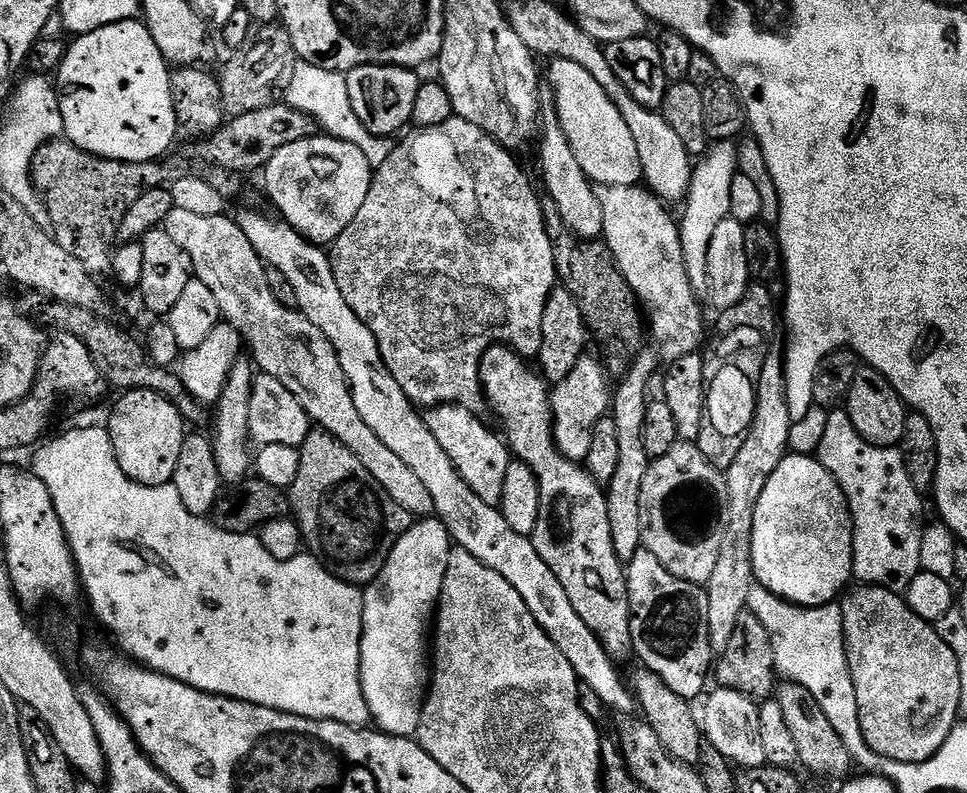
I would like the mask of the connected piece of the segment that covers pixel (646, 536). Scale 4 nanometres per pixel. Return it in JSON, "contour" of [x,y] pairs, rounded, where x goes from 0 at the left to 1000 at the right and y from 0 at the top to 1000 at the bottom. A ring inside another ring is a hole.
{"contour":[[[701,557],[697,562],[693,562],[693,567],[689,567],[689,573],[685,573],[685,578],[671,584],[668,593],[668,603],[664,603],[662,652],[664,653],[664,678],[662,680],[662,685],[665,695],[676,699],[676,704],[680,704],[680,709],[685,709],[685,714],[689,714],[689,719],[693,724],[697,724],[697,729],[705,729],[709,734],[721,739],[731,739],[734,729],[738,725],[738,714],[743,709],[743,697],[747,689],[747,678],[751,675],[751,657],[755,653],[755,633],[751,623],[749,595],[746,591],[739,590],[734,583],[730,583],[726,567],[719,559]]]}

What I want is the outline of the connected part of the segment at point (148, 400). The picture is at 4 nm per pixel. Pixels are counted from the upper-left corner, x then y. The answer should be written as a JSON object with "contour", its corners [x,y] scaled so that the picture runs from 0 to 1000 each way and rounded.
{"contour":[[[138,489],[125,499],[128,501],[117,512],[116,526],[110,531],[110,538],[126,598],[156,615],[178,609],[192,549],[190,526],[177,504],[159,492]]]}

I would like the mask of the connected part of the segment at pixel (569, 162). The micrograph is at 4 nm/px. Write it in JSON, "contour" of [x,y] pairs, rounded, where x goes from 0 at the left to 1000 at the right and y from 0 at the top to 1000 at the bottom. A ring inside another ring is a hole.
{"contour":[[[559,115],[560,165],[556,172],[556,183],[558,182],[558,217],[563,221],[564,235],[567,236],[566,251],[573,255],[574,267],[599,303],[620,303],[625,295],[625,276],[618,245],[613,228],[608,226],[602,209],[598,209],[598,199],[594,199],[594,189],[589,189],[589,179],[581,164],[572,126],[570,115]]]}

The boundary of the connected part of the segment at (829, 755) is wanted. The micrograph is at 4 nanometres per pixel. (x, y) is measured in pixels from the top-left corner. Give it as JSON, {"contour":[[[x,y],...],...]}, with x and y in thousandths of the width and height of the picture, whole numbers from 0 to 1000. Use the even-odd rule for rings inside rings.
{"contour":[[[811,860],[804,866],[800,881],[805,890],[809,890],[809,902],[817,926],[821,931],[821,937],[825,945],[826,967],[837,968],[844,979],[873,979],[883,968],[879,946],[875,946],[871,931],[867,931],[867,921],[858,916],[858,905],[850,900],[850,890],[842,885],[842,875],[829,865],[818,860]]]}

